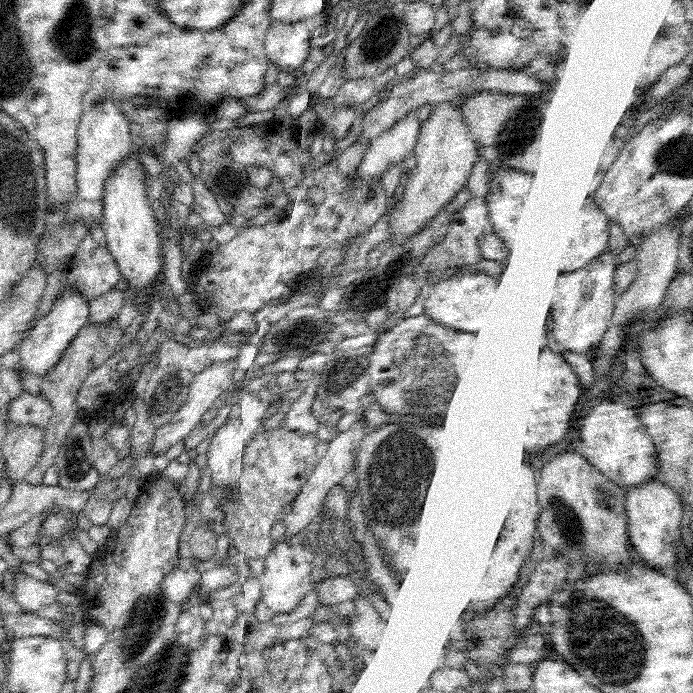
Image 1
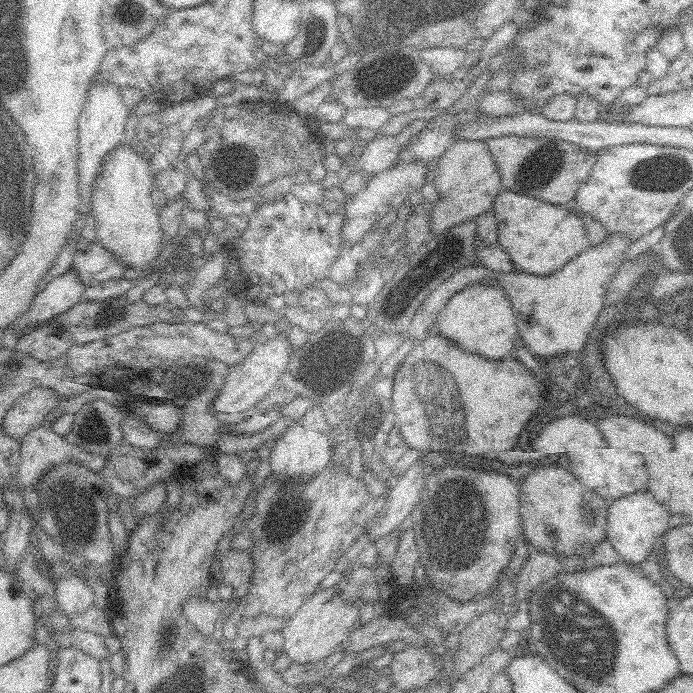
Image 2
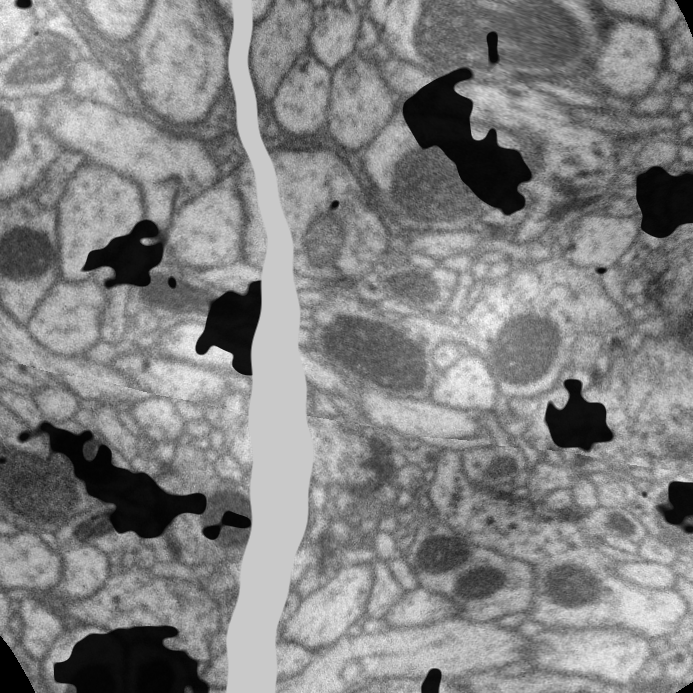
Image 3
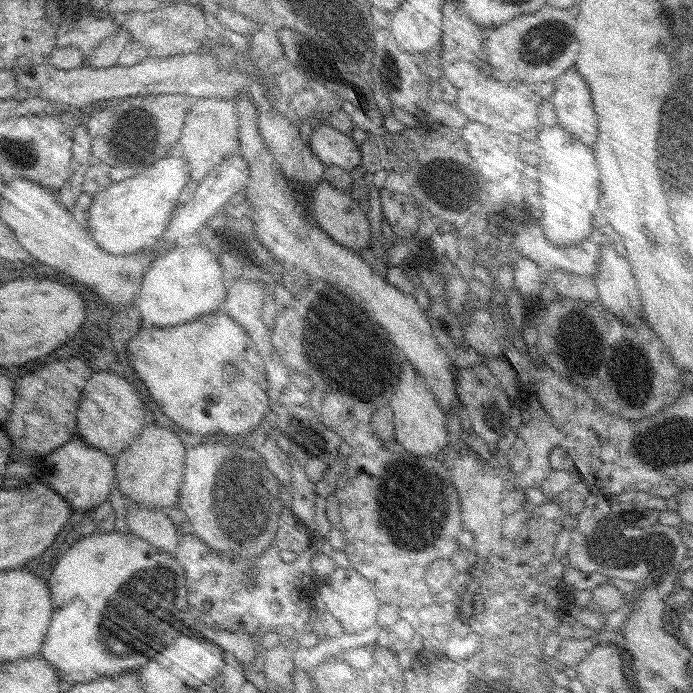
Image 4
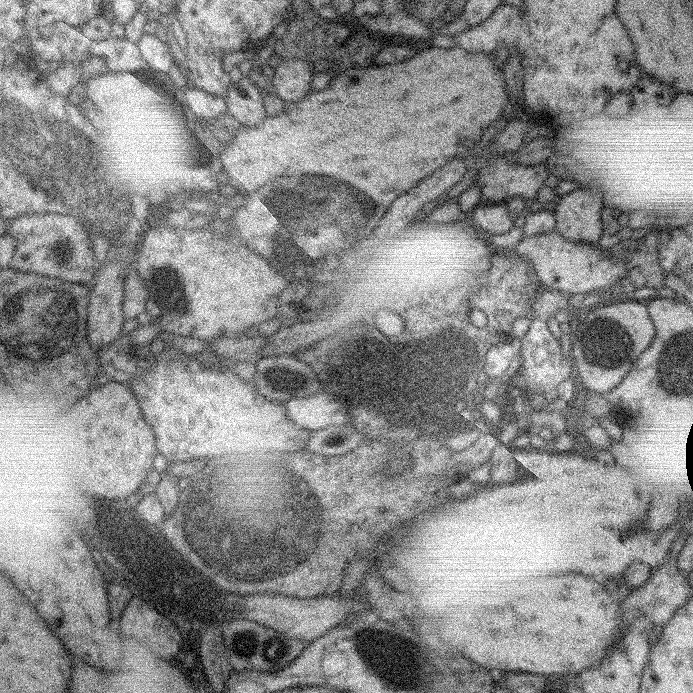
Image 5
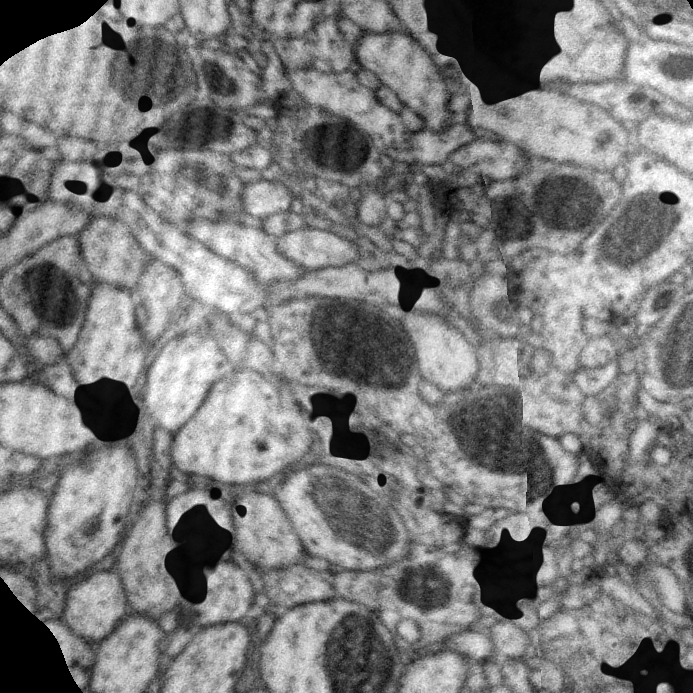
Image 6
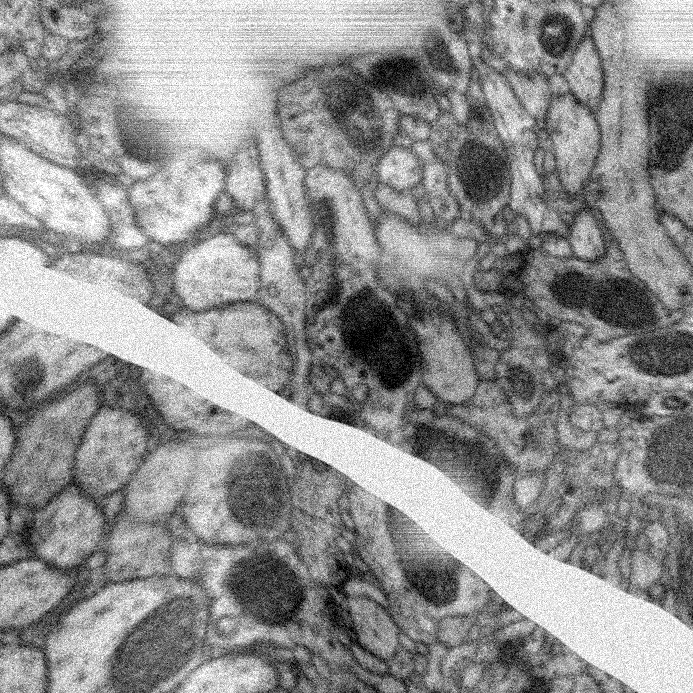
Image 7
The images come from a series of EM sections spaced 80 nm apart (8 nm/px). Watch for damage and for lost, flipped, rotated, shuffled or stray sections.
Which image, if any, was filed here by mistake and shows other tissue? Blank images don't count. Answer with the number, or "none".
5

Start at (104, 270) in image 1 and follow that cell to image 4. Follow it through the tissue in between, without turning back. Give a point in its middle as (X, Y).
(494, 152)

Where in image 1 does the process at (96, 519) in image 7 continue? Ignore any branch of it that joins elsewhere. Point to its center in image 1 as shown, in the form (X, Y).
(653, 513)

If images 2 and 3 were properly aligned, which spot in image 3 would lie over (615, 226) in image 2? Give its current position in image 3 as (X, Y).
(62, 139)

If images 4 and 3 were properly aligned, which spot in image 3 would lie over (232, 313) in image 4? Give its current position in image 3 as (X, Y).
(244, 268)

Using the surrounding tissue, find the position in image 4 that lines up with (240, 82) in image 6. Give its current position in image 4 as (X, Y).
(412, 94)

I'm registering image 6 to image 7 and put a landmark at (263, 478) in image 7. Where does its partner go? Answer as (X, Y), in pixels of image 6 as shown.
(349, 495)

